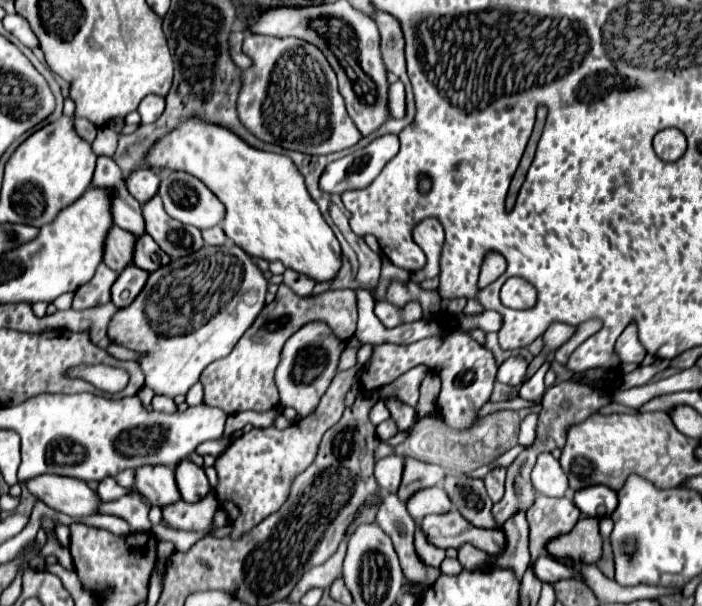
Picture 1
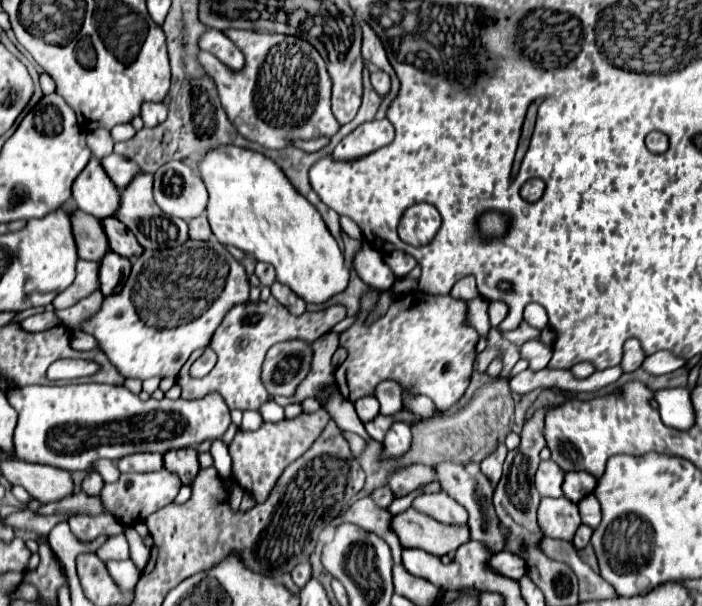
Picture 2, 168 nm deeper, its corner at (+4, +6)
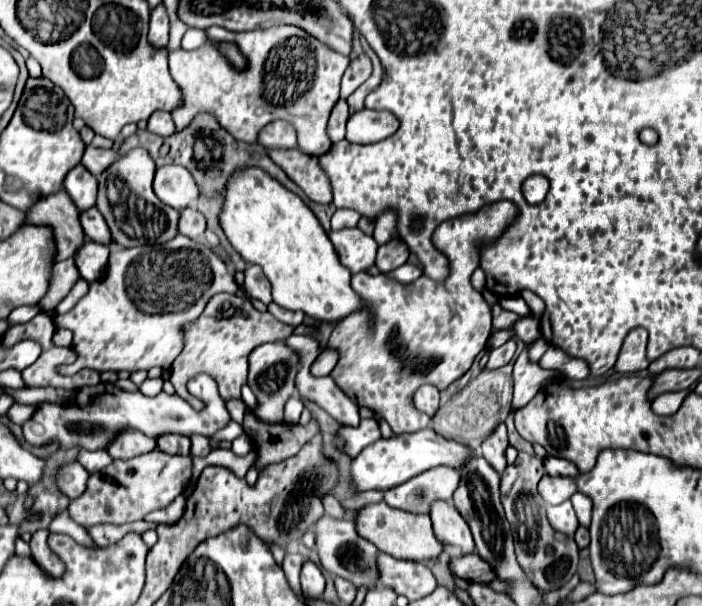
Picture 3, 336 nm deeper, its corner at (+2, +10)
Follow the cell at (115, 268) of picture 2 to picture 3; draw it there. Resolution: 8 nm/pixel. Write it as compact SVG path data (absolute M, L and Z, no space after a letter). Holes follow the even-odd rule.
M86 242L86 246L82 246L82 252L76 254L76 266L80 270L80 276L88 282L100 280L108 266L108 258L110 258L108 246Z

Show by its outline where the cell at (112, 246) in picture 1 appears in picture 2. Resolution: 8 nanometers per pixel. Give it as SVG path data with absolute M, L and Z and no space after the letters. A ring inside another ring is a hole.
M70 208L72 218L72 230L76 238L76 252L82 260L94 260L98 262L110 248L106 234L100 226L98 218L92 218L90 214L84 214L78 208Z

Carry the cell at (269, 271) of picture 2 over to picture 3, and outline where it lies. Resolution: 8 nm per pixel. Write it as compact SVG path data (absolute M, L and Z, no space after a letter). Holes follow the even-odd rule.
M248 266L246 268L246 282L244 282L244 288L248 292L250 298L258 298L262 300L264 304L268 304L272 300L272 294L270 294L270 282L268 278L264 276L262 268L260 266Z

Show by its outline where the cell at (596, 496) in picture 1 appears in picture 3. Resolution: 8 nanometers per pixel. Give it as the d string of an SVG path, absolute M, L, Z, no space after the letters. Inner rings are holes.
M546 458L544 462L546 466L546 472L550 476L566 476L566 478L576 478L580 472L578 468L572 464L572 462L566 462L566 460L560 460L560 458Z

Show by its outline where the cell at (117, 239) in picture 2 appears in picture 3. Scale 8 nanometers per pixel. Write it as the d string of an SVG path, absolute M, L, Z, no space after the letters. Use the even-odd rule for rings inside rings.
M98 208L94 210L86 210L82 212L82 228L86 230L86 236L98 244L106 244L110 246L112 244L112 234L110 234L110 228L104 220L104 216L100 214Z

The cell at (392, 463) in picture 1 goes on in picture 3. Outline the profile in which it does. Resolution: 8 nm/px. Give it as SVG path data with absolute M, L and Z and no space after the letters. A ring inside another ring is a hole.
M450 466L430 468L402 486L384 492L384 502L406 512L428 512L432 500L450 500L454 486L458 486L458 470Z

